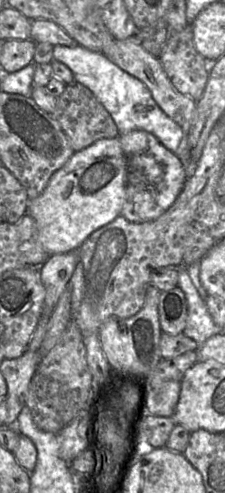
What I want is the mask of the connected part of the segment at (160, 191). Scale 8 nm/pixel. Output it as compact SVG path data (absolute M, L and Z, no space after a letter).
M134 130L119 135L126 159L125 202L121 215L133 223L157 219L175 202L186 181L186 171L180 159L153 134Z

